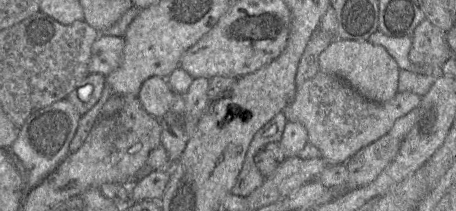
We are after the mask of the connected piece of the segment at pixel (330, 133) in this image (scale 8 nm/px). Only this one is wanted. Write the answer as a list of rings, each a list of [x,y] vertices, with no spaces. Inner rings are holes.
[[[318,71],[317,74],[297,88],[295,98],[283,109],[287,121],[299,122],[308,133],[308,141],[317,147],[328,165],[345,164],[360,149],[387,134],[395,121],[419,106],[421,96],[413,92],[397,92],[386,102],[373,102],[350,87],[339,77]]]

